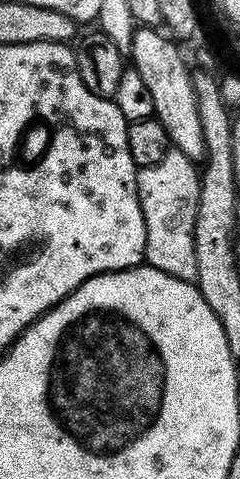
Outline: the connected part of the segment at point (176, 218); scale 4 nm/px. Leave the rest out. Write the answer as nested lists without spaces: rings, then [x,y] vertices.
[[[170,148],[158,164],[139,167],[136,171],[138,200],[146,220],[144,262],[178,280],[195,283],[198,256],[194,252],[194,224],[200,195],[200,170],[193,159]]]

